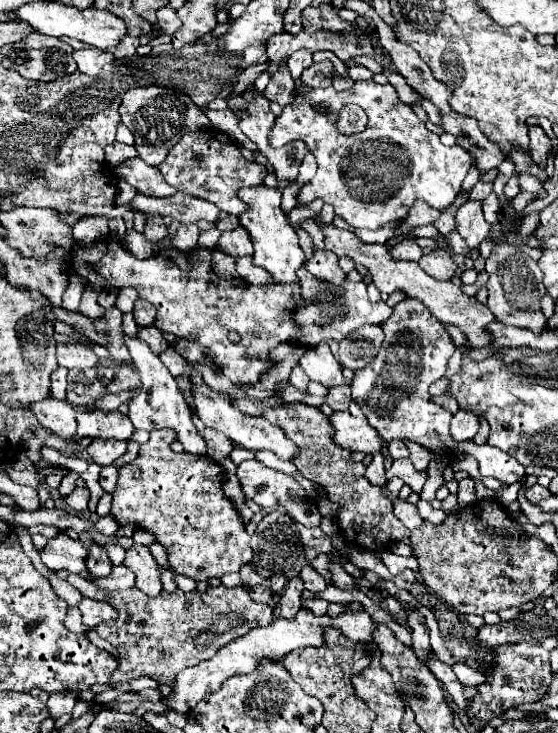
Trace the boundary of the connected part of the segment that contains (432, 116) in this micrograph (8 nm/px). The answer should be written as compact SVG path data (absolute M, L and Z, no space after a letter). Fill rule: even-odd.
M423 98L423 100L421 100L421 106L423 106L423 108L425 108L425 112L429 114L429 120L431 120L433 124L441 126L441 112L439 112L439 108L437 108L431 100L427 100L427 98Z

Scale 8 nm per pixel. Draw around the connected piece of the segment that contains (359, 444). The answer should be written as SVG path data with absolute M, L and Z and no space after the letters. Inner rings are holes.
M351 402L349 410L335 412L331 416L331 424L335 428L333 440L349 450L359 450L365 454L381 452L381 438L377 430L373 430L361 412L361 408Z

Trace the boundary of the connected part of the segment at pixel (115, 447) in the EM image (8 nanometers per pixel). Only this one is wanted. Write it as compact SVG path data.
M95 438L89 446L89 458L99 464L99 466L109 466L113 464L119 456L123 456L127 450L127 442L121 440L103 440L103 438Z

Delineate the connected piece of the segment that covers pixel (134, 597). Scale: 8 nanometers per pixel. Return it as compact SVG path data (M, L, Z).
M223 584L207 588L203 594L197 590L191 594L163 590L157 598L145 598L137 588L121 590L111 594L109 604L117 610L117 620L95 630L119 650L119 668L113 672L111 684L149 676L159 684L173 686L179 670L195 666L203 658L203 650L217 650L217 634L221 634L221 646L225 646L255 626L267 626L273 620L271 606L251 602L243 588L225 588Z

